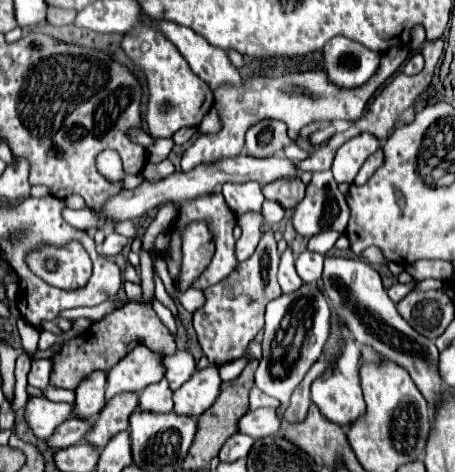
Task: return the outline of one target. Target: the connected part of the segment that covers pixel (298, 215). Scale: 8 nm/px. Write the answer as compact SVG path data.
M330 170L314 172L306 186L304 200L296 206L292 224L300 236L314 236L322 230L344 232L350 218L344 194L338 190Z

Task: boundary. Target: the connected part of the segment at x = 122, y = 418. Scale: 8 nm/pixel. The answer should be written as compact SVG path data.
M118 394L116 398L108 400L108 404L102 408L94 430L86 436L86 442L104 448L112 434L118 434L120 430L128 430L128 418L138 406L138 394Z

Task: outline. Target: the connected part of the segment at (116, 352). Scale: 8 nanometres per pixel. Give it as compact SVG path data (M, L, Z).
M128 302L122 308L116 308L112 314L104 316L98 322L92 322L88 330L84 330L80 336L68 340L60 354L54 356L54 372L52 372L52 384L68 390L76 390L76 386L94 370L110 370L132 350L136 344L146 344L152 350L174 354L176 342L174 334L160 322L156 312L150 304L136 304Z

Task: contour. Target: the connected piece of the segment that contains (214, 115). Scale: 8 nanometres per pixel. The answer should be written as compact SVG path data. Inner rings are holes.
M212 107L208 114L204 116L198 130L200 132L216 132L216 130L220 130L220 119L215 107Z

